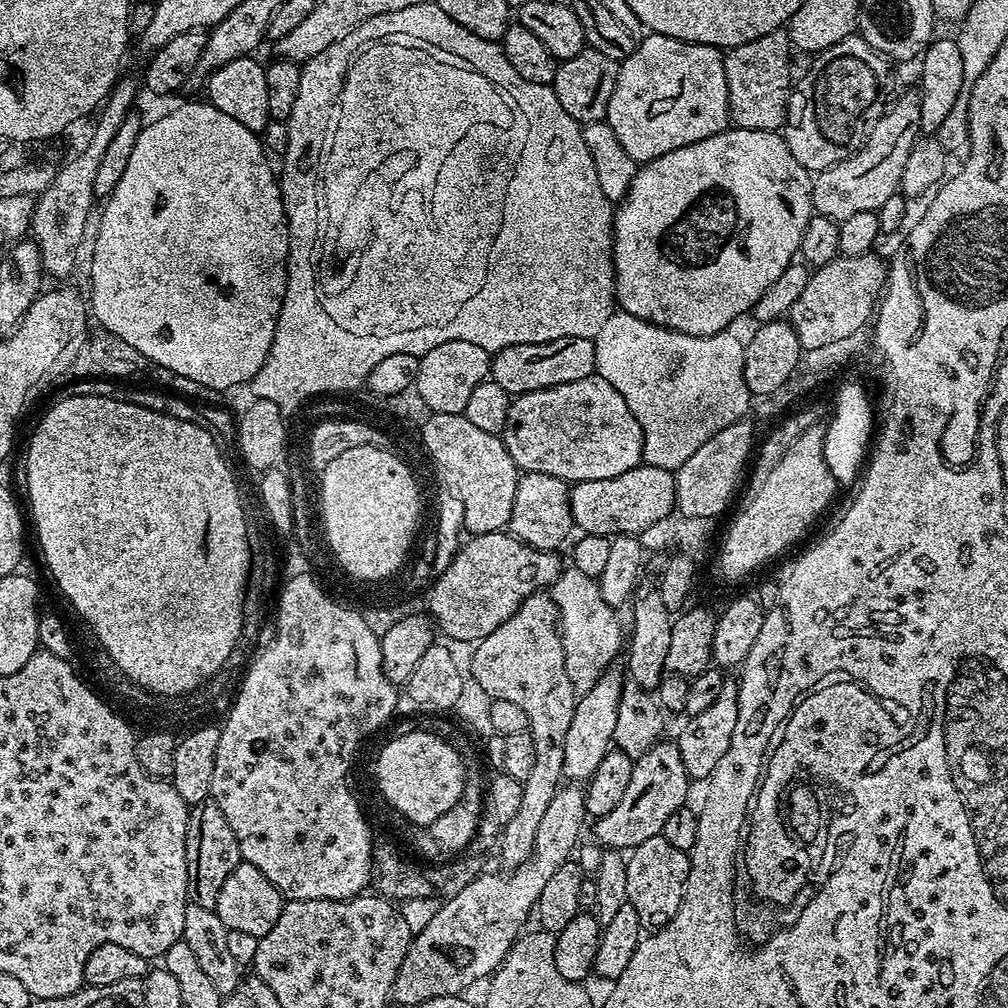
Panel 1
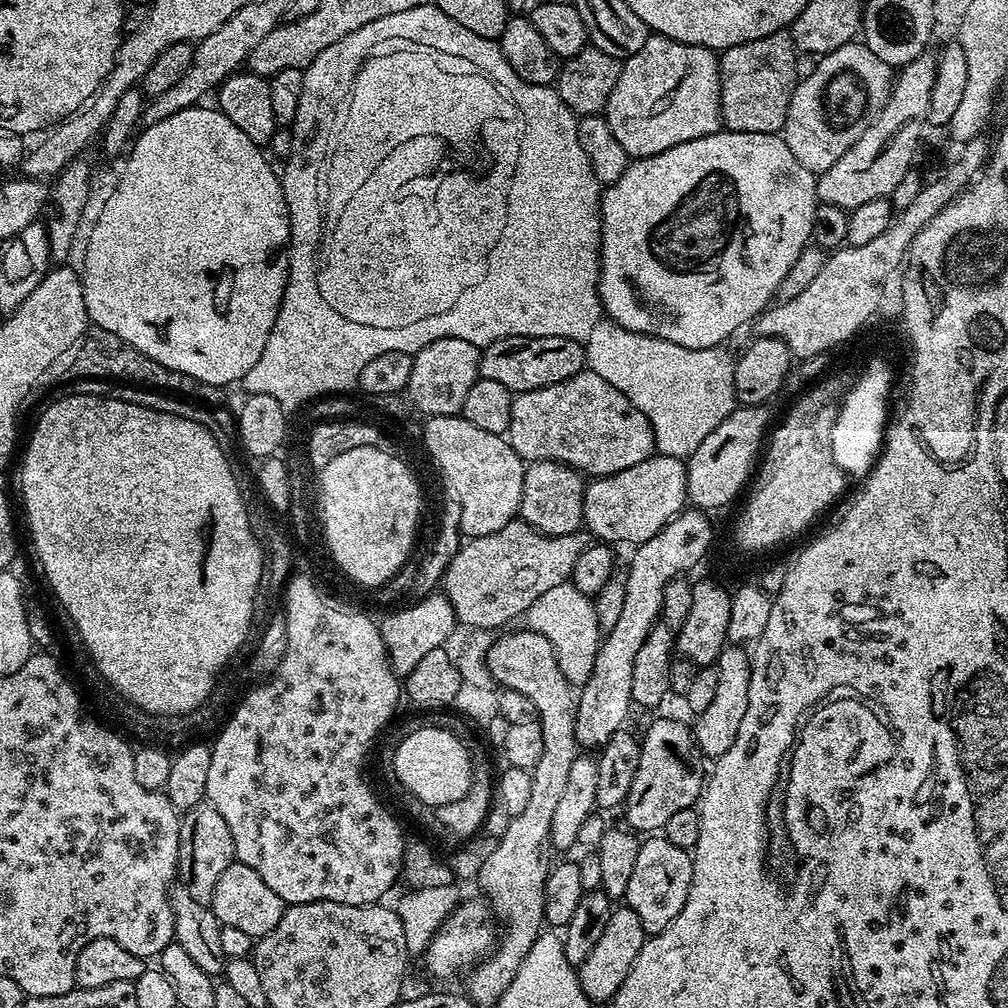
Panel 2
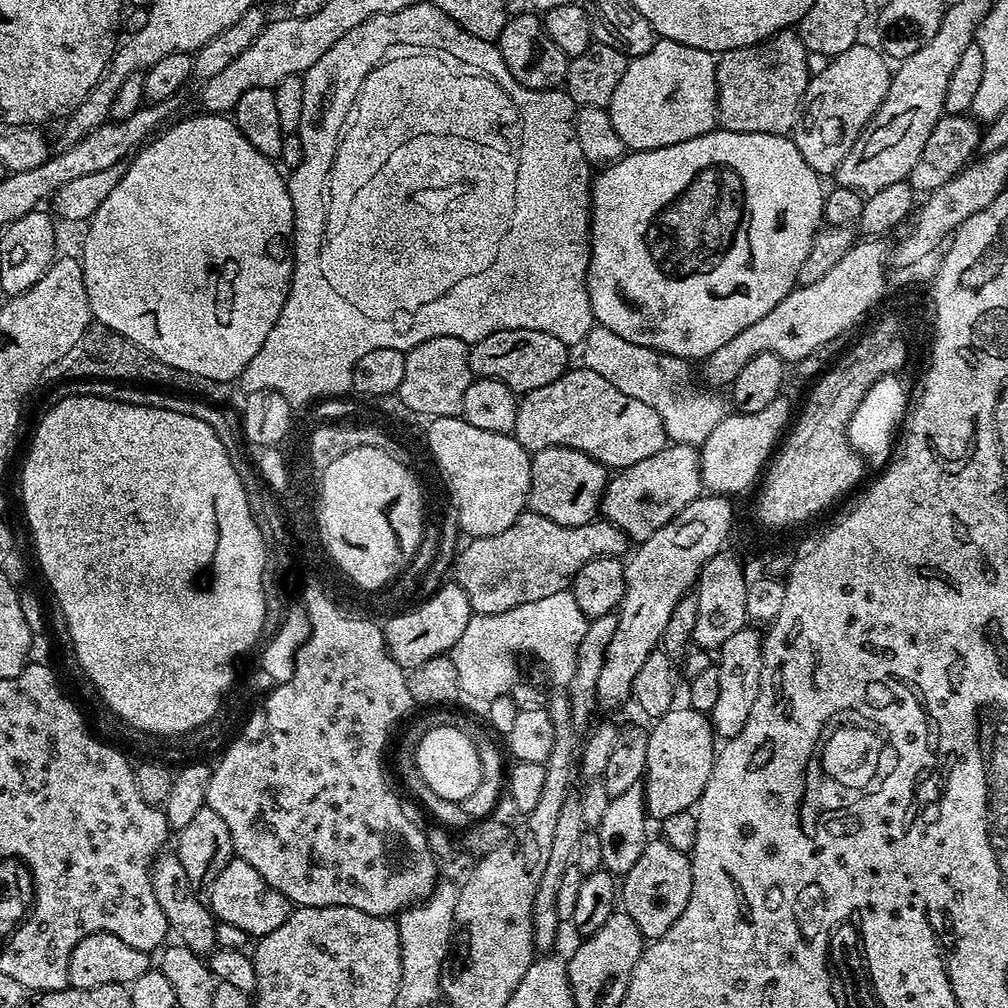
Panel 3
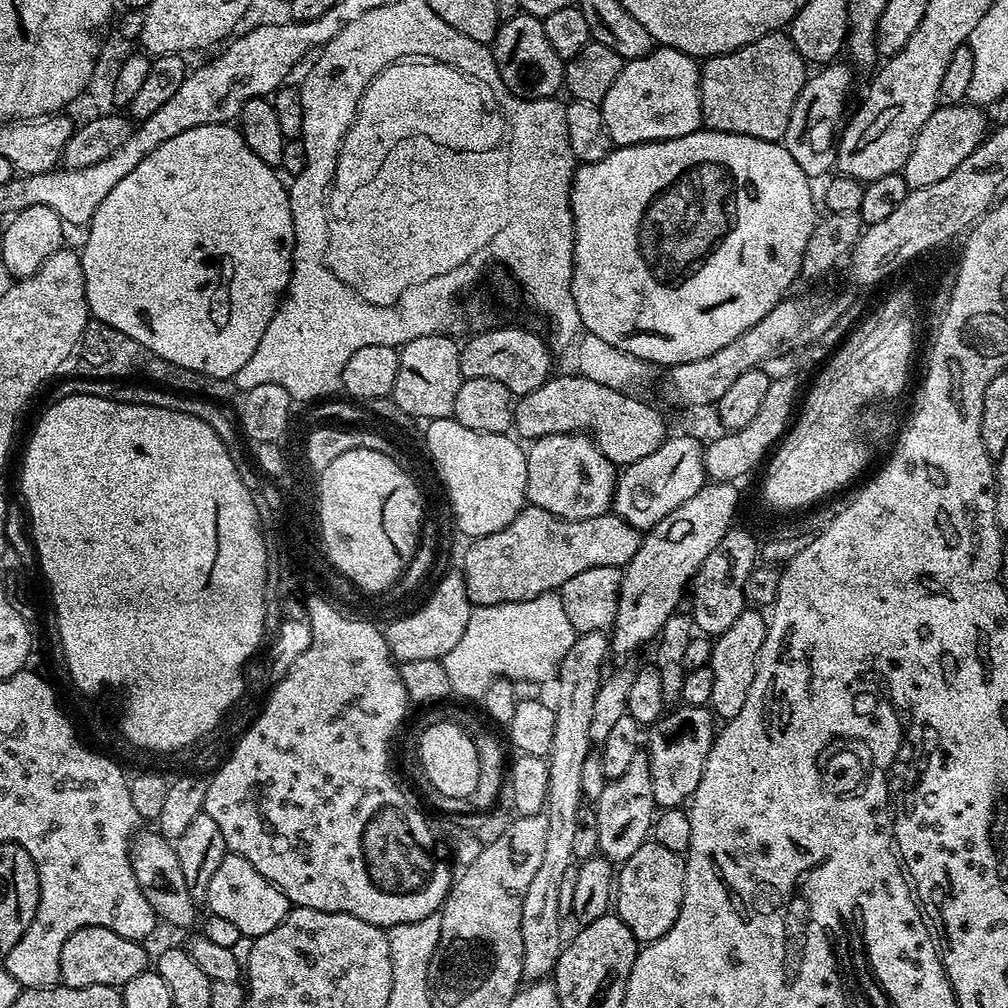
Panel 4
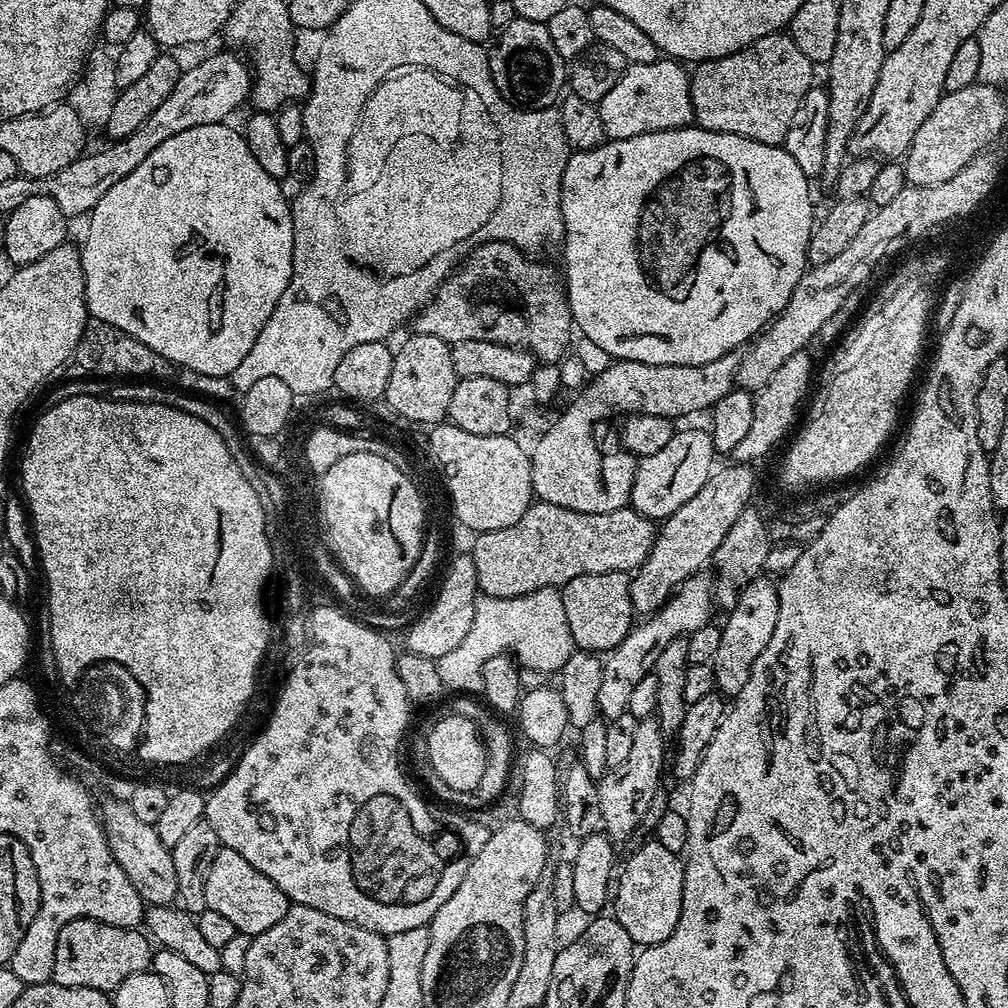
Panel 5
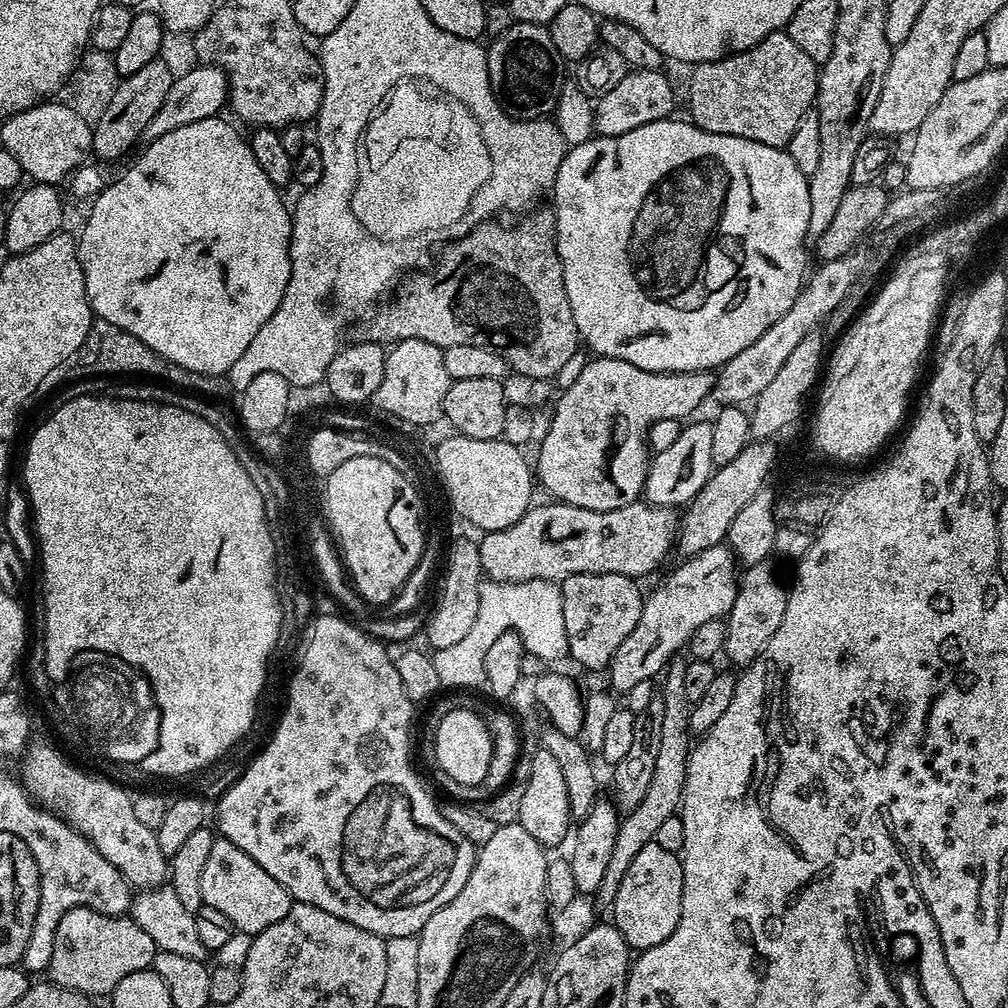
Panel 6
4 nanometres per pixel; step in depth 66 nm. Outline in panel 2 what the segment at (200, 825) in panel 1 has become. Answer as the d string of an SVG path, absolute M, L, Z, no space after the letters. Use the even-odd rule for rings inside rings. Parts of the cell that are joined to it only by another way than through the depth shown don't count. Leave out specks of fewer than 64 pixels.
M205 802L183 813L180 822L179 871L196 901L211 905L214 886L218 886L222 870L234 863L235 855L230 826L226 826L226 818L222 818L222 814L218 814L212 804Z

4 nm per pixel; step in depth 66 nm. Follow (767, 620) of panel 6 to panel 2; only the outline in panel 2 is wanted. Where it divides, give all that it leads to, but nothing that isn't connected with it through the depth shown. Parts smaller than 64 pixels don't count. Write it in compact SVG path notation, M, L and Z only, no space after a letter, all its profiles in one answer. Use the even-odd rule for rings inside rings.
M725 646L717 657L714 666L718 670L718 694L695 717L695 745L699 755L719 758L734 746L734 738L738 738L738 730L742 730L742 718L746 718L746 706L750 698L750 674L752 673L752 657L740 646Z

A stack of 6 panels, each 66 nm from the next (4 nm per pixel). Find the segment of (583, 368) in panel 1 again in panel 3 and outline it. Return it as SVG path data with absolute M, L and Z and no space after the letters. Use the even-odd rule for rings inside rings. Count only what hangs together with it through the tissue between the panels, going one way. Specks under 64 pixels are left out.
M498 330L494 334L486 334L478 343L471 345L468 350L468 361L473 377L481 380L497 380L502 382L510 391L523 394L530 390L538 390L541 386L549 385L567 371L569 345L558 341L552 334L538 330Z

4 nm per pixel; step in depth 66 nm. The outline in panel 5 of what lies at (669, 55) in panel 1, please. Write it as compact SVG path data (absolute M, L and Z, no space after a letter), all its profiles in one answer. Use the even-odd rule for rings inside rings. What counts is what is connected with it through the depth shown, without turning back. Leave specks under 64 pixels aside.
M671 58L649 64L628 64L622 78L599 102L605 137L609 140L634 138L638 134L687 128L693 123L690 76L685 65Z

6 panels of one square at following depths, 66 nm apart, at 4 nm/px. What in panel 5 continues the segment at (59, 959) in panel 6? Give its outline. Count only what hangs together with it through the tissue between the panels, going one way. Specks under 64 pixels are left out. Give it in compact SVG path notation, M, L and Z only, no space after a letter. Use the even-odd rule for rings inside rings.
M78 918L74 922L66 922L58 934L58 946L54 946L52 980L62 986L111 994L118 985L126 982L126 978L130 978L130 974L151 969L153 951L153 945L143 931L114 926L101 920Z

